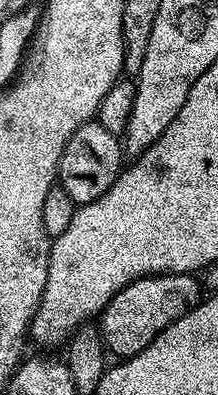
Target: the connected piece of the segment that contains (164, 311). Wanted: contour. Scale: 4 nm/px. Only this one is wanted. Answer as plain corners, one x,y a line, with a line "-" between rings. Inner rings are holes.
164,273
153,277
138,277
133,283
121,287
113,295
97,321
97,328
103,338
108,354
126,359
145,351
149,343
162,329
169,327
177,319
198,305
201,300
201,281
198,276
189,273

